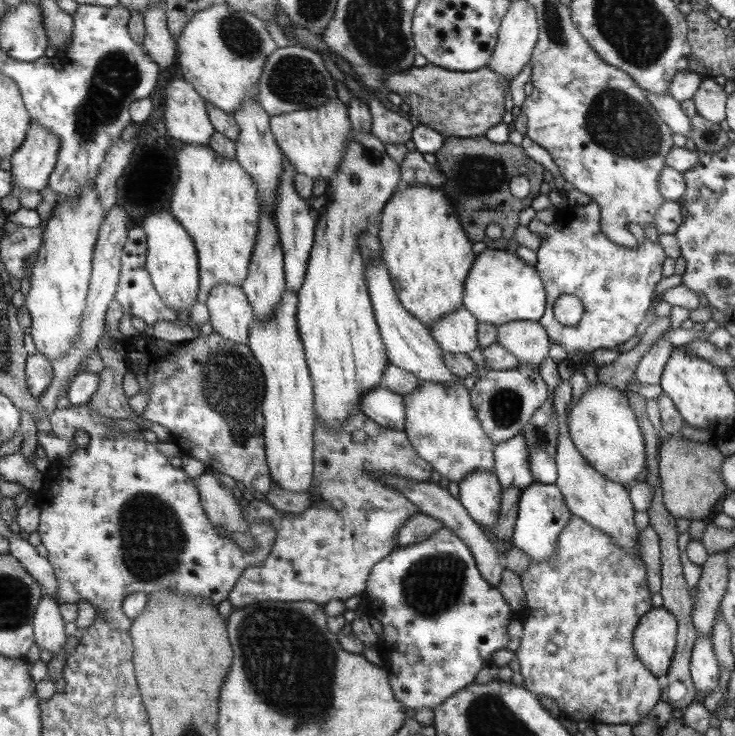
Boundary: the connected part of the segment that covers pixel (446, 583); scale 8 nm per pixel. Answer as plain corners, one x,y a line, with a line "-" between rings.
437,530
431,533
423,542
397,547
387,557
382,561
378,561
372,567
372,571
367,579
368,582
365,585
365,594
363,595
365,599
365,612
369,617
379,620
383,632
383,636
377,638
374,647
385,660
385,670
388,671
388,678
393,688
393,694
405,708
410,708
414,711
424,708
433,710
437,706
443,705
449,696
473,684
477,672
483,666
491,664
493,653
506,648
505,644
507,644
509,638
505,634
505,624
509,622
509,616
511,616
509,614
509,606
503,600
501,592
496,587
489,586
479,575
468,545
458,535
452,535
446,531
443,533
441,530

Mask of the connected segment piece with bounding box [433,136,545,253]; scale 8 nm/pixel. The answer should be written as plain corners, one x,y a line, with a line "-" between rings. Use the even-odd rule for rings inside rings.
485,136
473,138
447,137
441,148
434,154
435,165
445,182
438,188
443,190
457,210
457,218
471,242
479,242
483,236
483,244
489,249
509,250
513,253
517,248
514,240
514,231
518,228
517,216
523,208
532,204
533,198
539,195
539,184
543,182
543,166
525,156
520,146
513,145
508,141
494,143
-
513,176
525,176
530,184
530,190
526,197
519,199
508,192
508,182
-
477,222
477,226
475,226
-
489,222
495,222
501,226
501,240
487,240
479,226
487,226

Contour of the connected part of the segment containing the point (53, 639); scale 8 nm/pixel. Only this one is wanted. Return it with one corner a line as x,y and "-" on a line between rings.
44,593
36,612
33,613
32,628
35,632
35,646
39,650
48,650
51,656
58,654
59,648
65,644
63,625
64,620
60,614
59,604

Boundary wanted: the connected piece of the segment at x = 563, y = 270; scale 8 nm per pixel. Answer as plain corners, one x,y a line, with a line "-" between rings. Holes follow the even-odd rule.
589,201
575,210
567,208
567,220
561,228
559,224
543,224
535,218
526,228
539,236
541,244
536,254
536,270
545,290
549,290
549,314
539,322
553,343
560,344
567,359
571,353
583,351
591,354
597,348
615,349
617,344
627,342
635,335
637,324
643,320
645,310
651,304
651,292
661,280
661,264
666,256
657,241
649,241
637,224
628,225
628,232
635,237
636,246
622,247
610,240
601,230
600,207
-
561,294
577,297
583,308
583,320
573,326
563,326
555,320
552,308
555,299

